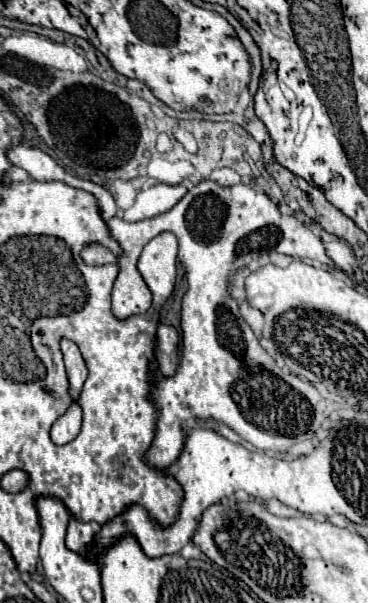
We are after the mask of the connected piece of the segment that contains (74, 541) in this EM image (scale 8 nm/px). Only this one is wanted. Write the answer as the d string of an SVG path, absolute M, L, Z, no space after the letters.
M70 518L66 546L70 550L84 550L84 546L88 546L88 542L92 542L92 538L96 536L98 530L100 530L100 524L96 524L96 522L80 522L76 518Z

